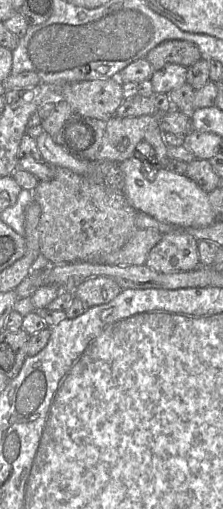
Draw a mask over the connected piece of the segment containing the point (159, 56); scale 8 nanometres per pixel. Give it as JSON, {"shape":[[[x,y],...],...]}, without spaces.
{"shape":[[[173,39],[164,41],[151,49],[145,58],[156,71],[171,64],[188,68],[203,57],[195,43]]]}

